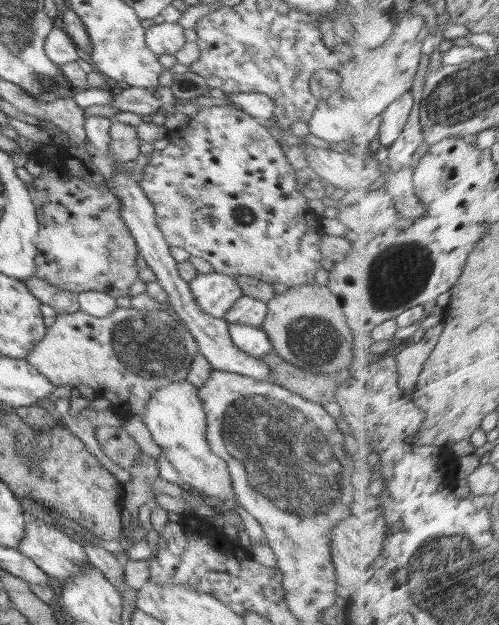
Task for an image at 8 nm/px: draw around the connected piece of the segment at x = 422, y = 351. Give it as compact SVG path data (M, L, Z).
M441 323L427 330L426 335L418 343L406 343L396 347L400 372L399 390L405 391L408 397L414 397L416 384L426 367L426 362L432 357L444 332L445 324Z

